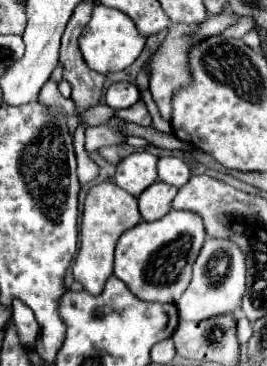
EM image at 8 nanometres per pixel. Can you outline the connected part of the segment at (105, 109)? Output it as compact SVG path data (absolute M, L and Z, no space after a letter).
M95 106L95 108L83 110L83 114L81 114L81 118L87 122L87 126L99 126L109 116L113 116L113 108L109 108L109 106Z

